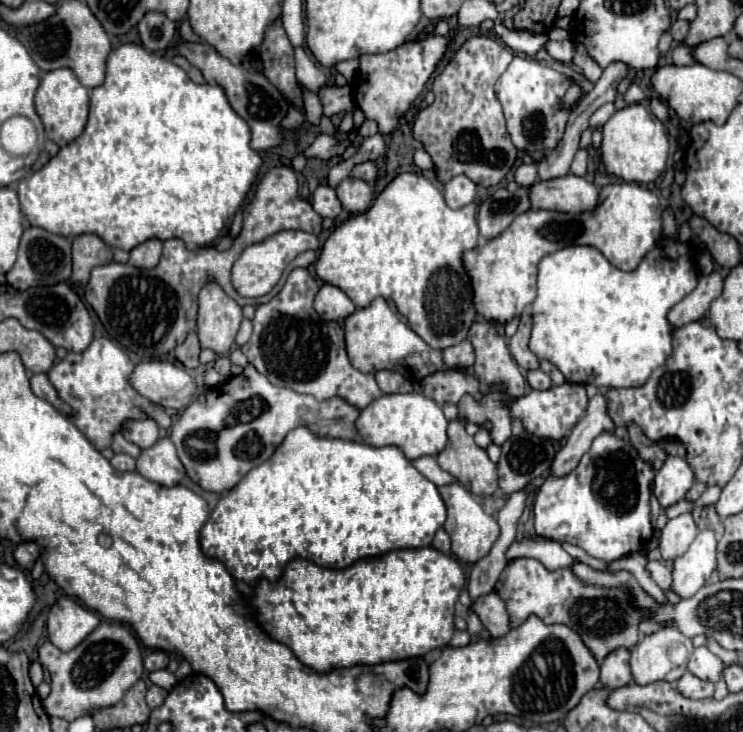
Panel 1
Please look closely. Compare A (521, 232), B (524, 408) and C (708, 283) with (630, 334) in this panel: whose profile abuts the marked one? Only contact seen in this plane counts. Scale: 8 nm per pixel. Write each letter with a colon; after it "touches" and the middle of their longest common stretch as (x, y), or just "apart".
A: touches (601, 253)
B: touches (576, 383)
C: touches (679, 301)

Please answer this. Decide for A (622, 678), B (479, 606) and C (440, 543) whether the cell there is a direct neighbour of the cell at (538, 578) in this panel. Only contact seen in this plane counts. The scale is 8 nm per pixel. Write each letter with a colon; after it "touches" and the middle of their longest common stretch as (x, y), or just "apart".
A: touches (614, 649)
B: touches (505, 607)
C: apart

